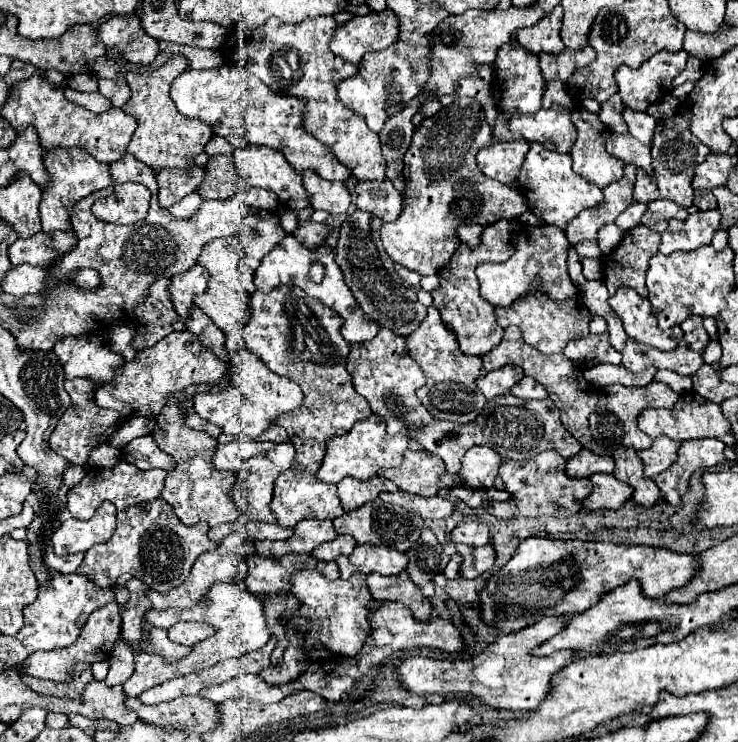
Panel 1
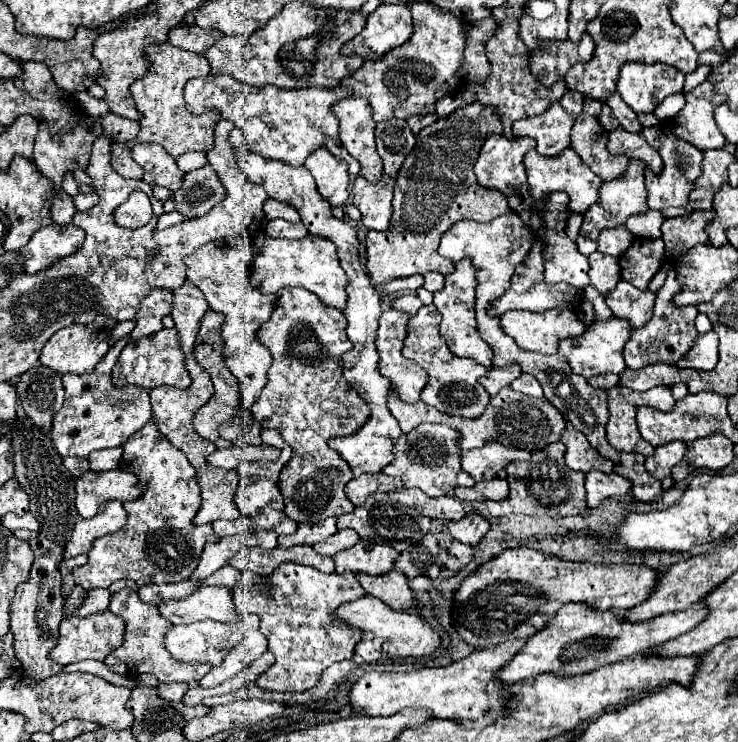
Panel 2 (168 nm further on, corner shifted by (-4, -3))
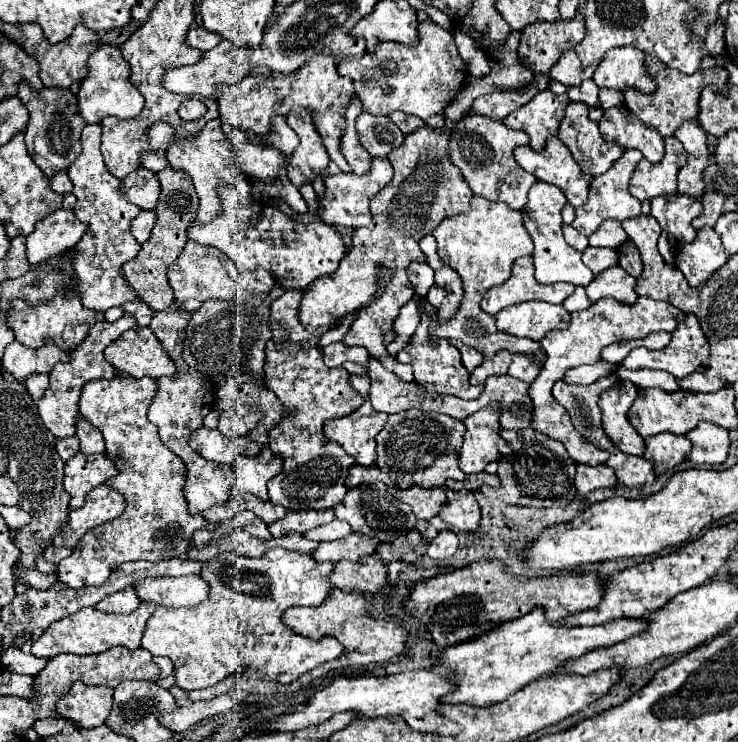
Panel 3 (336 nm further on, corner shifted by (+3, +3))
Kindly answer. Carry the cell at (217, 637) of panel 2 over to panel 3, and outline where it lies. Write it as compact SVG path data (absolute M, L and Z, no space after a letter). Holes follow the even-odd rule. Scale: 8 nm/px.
M272 548L260 558L244 558L240 554L220 554L204 566L204 574L200 574L210 584L208 602L188 610L188 608L156 608L154 614L146 622L146 630L142 636L142 648L150 650L156 656L166 656L174 662L176 684L182 690L208 688L216 682L224 680L228 674L234 674L240 664L246 664L246 676L260 680L276 680L280 684L290 684L298 680L302 674L320 666L322 662L334 660L344 654L344 646L332 638L324 636L322 640L310 640L300 636L292 628L282 622L284 610L292 606L320 606L332 596L334 584L330 582L334 564L332 562L316 562L308 554L290 552L284 548Z

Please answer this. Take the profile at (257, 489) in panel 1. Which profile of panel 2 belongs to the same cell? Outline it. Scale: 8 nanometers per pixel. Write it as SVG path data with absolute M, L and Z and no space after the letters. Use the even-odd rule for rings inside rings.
M261 430L265 444L281 448L281 456L275 462L243 462L239 466L241 482L235 492L235 504L243 516L255 516L261 508L269 506L283 510L283 496L279 492L279 472L291 458L291 448L275 430Z

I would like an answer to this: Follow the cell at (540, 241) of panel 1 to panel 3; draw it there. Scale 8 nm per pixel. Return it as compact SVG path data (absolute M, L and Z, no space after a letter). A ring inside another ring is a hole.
M518 258L512 268L512 276L508 282L494 286L482 298L482 310L488 314L496 314L506 306L522 304L530 300L544 300L550 304L562 304L574 292L574 286L568 282L556 284L540 284L534 278L532 258Z

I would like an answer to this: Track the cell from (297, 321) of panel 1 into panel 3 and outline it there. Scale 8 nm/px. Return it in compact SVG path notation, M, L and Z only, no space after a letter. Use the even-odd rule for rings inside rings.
M286 290L270 304L268 328L272 338L266 344L266 364L262 386L272 390L284 406L284 418L268 430L270 450L282 458L280 476L268 482L270 502L284 506L286 510L326 510L340 504L346 496L346 474L354 464L342 446L330 442L322 434L326 420L348 416L364 404L364 398L348 382L348 372L328 368L318 348L318 334L308 332L300 318L302 290Z

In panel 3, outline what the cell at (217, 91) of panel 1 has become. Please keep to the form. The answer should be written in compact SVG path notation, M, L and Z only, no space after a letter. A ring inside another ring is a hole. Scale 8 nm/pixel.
M312 58L312 62L306 62L300 70L292 74L282 74L274 78L258 78L258 76L246 76L244 80L230 84L230 86L218 86L218 106L222 122L228 122L230 126L242 130L246 136L252 136L254 142L262 148L266 148L266 138L272 134L272 118L276 116L288 116L294 108L306 108L312 114L314 126L318 134L322 136L322 144L330 152L332 162L340 166L340 170L350 170L346 158L340 152L340 134L344 130L344 106L348 104L348 98L352 98L354 88L350 78L342 78L336 72L336 62L332 58Z

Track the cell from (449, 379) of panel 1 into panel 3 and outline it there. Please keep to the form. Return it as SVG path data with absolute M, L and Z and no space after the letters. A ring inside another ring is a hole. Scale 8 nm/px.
M422 304L418 308L420 312L420 326L416 328L414 336L410 338L410 342L404 346L404 350L398 352L398 360L404 364L410 364L414 368L414 380L416 384L424 386L428 392L436 392L436 394L450 394L462 400L474 400L482 394L484 383L472 385L468 382L470 372L464 368L462 360L460 360L460 352L450 346L448 340L444 338L430 338L428 334L428 326L430 326L430 316L424 312Z

